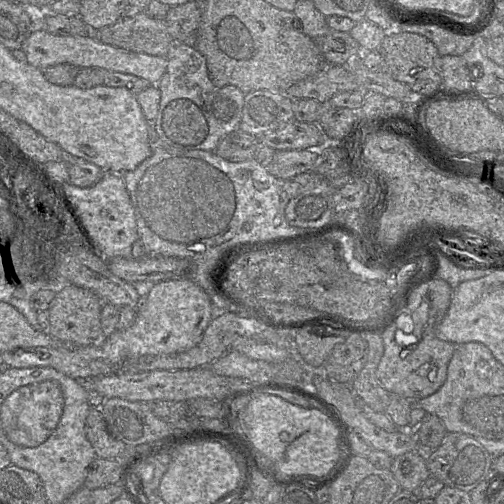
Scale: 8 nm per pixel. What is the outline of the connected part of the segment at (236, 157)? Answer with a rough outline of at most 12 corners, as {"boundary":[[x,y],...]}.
{"boundary":[[238,129],[214,152],[230,162],[252,159],[257,137]]}

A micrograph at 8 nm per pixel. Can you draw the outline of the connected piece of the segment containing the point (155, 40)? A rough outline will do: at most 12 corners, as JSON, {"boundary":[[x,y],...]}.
{"boundary":[[144,11],[92,33],[104,44],[166,57],[165,22]]}

